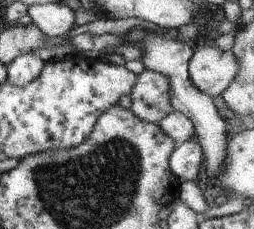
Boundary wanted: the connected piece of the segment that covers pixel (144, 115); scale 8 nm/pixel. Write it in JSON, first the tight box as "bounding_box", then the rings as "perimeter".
{"bounding_box":[129,70,173,124],"perimeter":[[[143,70],[129,92],[129,112],[141,122],[156,124],[173,111],[167,98],[167,76]]]}

